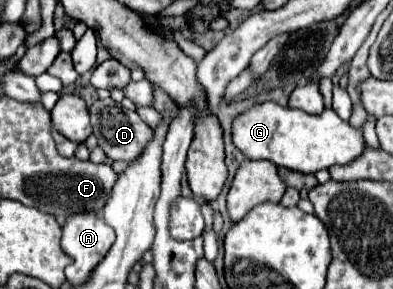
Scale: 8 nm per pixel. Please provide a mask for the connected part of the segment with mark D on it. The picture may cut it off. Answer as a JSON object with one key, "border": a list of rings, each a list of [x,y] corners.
{"border":[[[98,99],[92,107],[90,107],[90,117],[92,117],[92,127],[94,127],[94,135],[98,139],[98,147],[112,159],[112,161],[126,161],[132,163],[136,161],[146,145],[152,141],[154,133],[150,131],[150,127],[138,117],[136,111],[128,111],[124,109],[120,103],[114,103],[112,99]]]}

